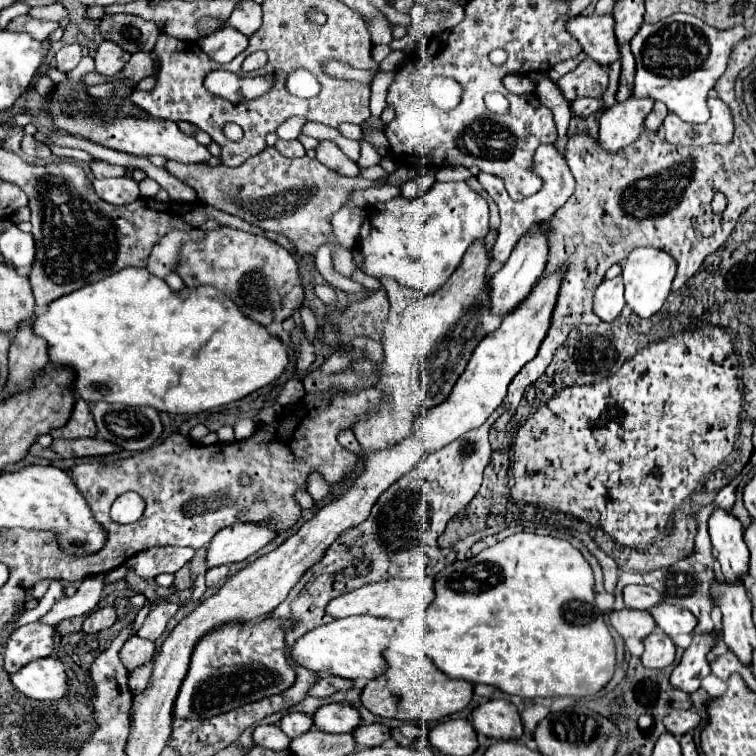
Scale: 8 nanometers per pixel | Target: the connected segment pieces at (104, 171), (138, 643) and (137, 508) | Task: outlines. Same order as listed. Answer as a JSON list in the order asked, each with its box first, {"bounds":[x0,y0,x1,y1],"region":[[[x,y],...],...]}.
[{"bounds":[89,160,133,178],"region":[[[91,160],[89,162],[93,176],[95,178],[107,178],[107,176],[127,176],[133,172],[133,168],[125,168],[125,166],[115,166],[115,164],[107,164],[103,160]]]},{"bounds":[119,636,155,672],"region":[[[131,636],[127,640],[127,644],[123,644],[121,652],[119,652],[123,666],[131,672],[139,666],[143,666],[145,662],[151,662],[155,656],[155,644],[149,640],[143,640],[139,636]]]},{"bounds":[111,492,145,524],"region":[[[135,492],[121,494],[111,506],[111,518],[119,524],[131,524],[141,518],[145,510],[145,500]]]}]

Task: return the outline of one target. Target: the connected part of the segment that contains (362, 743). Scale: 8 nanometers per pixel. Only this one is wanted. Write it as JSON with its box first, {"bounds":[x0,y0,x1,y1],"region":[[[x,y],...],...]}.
{"bounds":[353,724,391,748],"region":[[[369,724],[369,726],[355,728],[353,738],[359,748],[373,748],[373,746],[381,746],[383,742],[387,742],[391,738],[391,732],[383,724]]]}

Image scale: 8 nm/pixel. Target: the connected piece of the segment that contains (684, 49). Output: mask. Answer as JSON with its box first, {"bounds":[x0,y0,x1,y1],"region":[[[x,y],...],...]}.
{"bounds":[631,14,743,122],"region":[[[673,14],[657,24],[643,24],[631,40],[631,52],[637,62],[631,98],[651,96],[653,100],[665,102],[669,112],[685,122],[707,122],[707,92],[725,72],[729,52],[743,36],[743,26],[715,30],[691,14]]]}

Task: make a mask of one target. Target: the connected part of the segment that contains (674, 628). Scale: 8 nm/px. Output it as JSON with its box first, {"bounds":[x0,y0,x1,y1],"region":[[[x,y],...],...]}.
{"bounds":[649,602,697,636],"region":[[[659,602],[655,604],[655,608],[649,610],[651,616],[655,618],[657,626],[669,636],[677,636],[677,634],[691,634],[695,624],[697,624],[697,618],[685,610],[685,608],[679,608],[679,606],[671,606],[667,602]]]}

